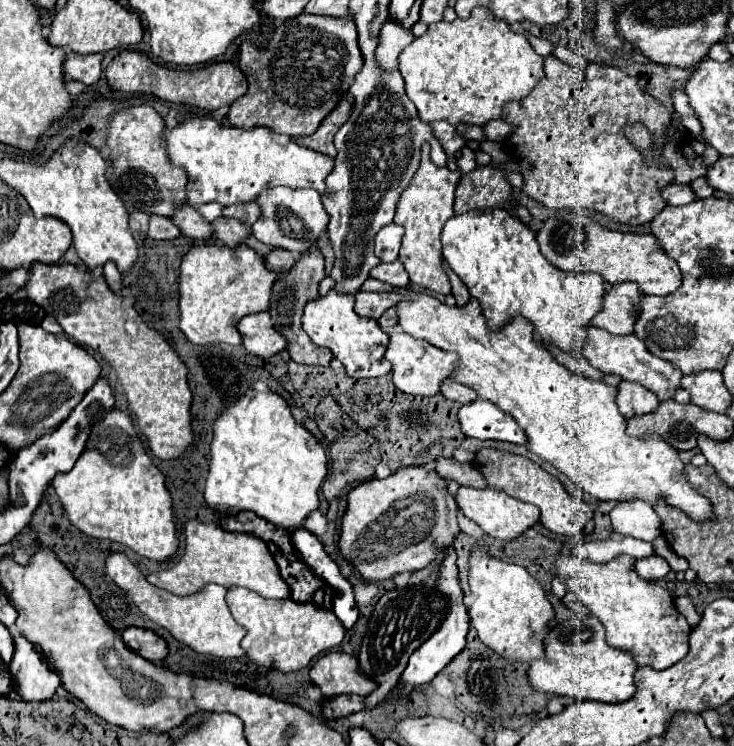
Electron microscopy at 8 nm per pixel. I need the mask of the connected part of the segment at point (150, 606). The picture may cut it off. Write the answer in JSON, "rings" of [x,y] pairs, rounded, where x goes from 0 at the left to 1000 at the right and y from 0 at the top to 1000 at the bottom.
{"rings":[[[150,741],[144,747],[144,771],[166,790],[172,792],[183,811],[210,835],[215,835],[218,840],[229,843],[234,849],[237,857],[253,862],[256,867],[262,867],[270,875],[278,878],[292,878],[292,881],[330,881],[332,870],[327,867],[330,854],[335,851],[332,843],[319,832],[305,798],[308,798],[308,787],[300,784],[289,784],[283,782],[281,787],[275,787],[275,792],[267,792],[264,798],[251,798],[243,800],[226,790],[218,790],[207,782],[202,782],[196,776],[196,771],[183,760],[183,755],[169,744],[169,741]]]}

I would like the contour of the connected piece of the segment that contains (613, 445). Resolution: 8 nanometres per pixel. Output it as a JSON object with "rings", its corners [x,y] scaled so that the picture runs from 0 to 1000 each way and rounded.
{"rings":[[[550,387],[550,395],[559,403],[545,403],[537,409],[542,420],[542,438],[548,438],[550,446],[567,454],[578,454],[597,468],[624,473],[624,487],[619,492],[616,508],[627,516],[646,521],[651,532],[673,540],[678,548],[700,559],[717,583],[717,599],[728,610],[774,637],[796,661],[823,672],[880,669],[886,677],[891,677],[899,664],[907,664],[910,677],[929,682],[948,698],[970,693],[967,672],[956,666],[948,655],[943,655],[935,645],[929,631],[932,621],[926,618],[924,605],[918,605],[918,599],[913,599],[907,591],[896,588],[896,583],[883,580],[877,586],[858,586],[853,580],[853,562],[847,559],[837,538],[839,521],[834,516],[826,516],[823,511],[798,508],[763,489],[749,471],[728,460],[728,438],[722,438],[717,428],[700,428],[700,433],[692,433],[689,438],[684,438],[684,444],[668,444],[646,398],[640,398],[638,406],[629,412],[613,412],[594,398],[564,387]]]}

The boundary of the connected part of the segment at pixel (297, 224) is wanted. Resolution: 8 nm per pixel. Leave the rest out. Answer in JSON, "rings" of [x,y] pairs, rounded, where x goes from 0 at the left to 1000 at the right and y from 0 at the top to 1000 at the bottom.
{"rings":[[[368,251],[349,267],[357,288],[343,302],[343,312],[351,323],[368,331],[387,331],[401,339],[414,339],[433,326],[436,312],[447,304],[447,286],[439,275],[433,256],[428,253],[395,253],[395,251]]]}

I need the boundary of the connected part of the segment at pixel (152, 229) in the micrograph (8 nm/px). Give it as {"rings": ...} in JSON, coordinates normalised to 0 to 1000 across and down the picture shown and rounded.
{"rings":[[[204,288],[204,299],[202,299],[202,318],[207,320],[237,320],[243,318],[245,310],[243,304],[221,288]]]}

